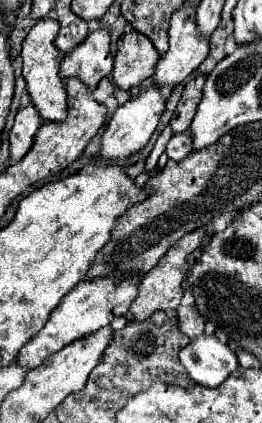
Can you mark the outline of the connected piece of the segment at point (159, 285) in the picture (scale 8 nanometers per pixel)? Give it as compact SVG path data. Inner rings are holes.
M197 229L193 233L187 233L185 237L181 237L181 241L177 241L177 245L173 245L173 249L169 249L169 253L165 253L165 257L161 257L161 261L141 279L139 283L139 293L135 297L135 301L129 307L129 313L133 315L135 321L145 321L149 315L153 315L155 311L167 311L167 309L177 309L179 301L183 297L183 279L189 271L189 255L195 253L195 249L199 249L205 241L209 241L209 235L205 233L205 229Z

